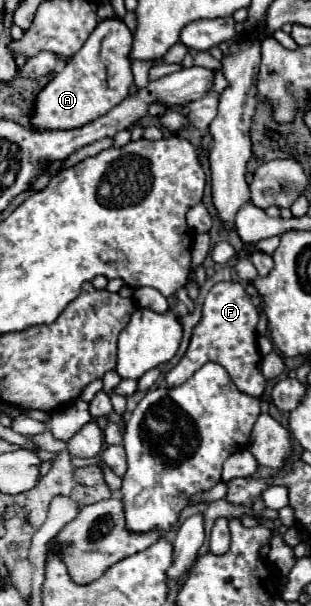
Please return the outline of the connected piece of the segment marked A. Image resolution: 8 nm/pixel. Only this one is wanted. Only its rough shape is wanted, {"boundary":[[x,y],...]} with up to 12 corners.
{"boundary":[[99,21],[35,97],[35,131],[79,129],[129,95],[133,35]]}

